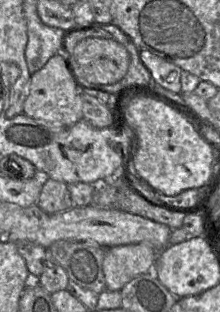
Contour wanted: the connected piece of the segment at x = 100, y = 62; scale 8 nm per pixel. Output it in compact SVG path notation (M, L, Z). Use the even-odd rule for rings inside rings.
M98 37L79 41L74 48L74 58L83 78L101 85L122 80L130 64L130 55L121 43Z

